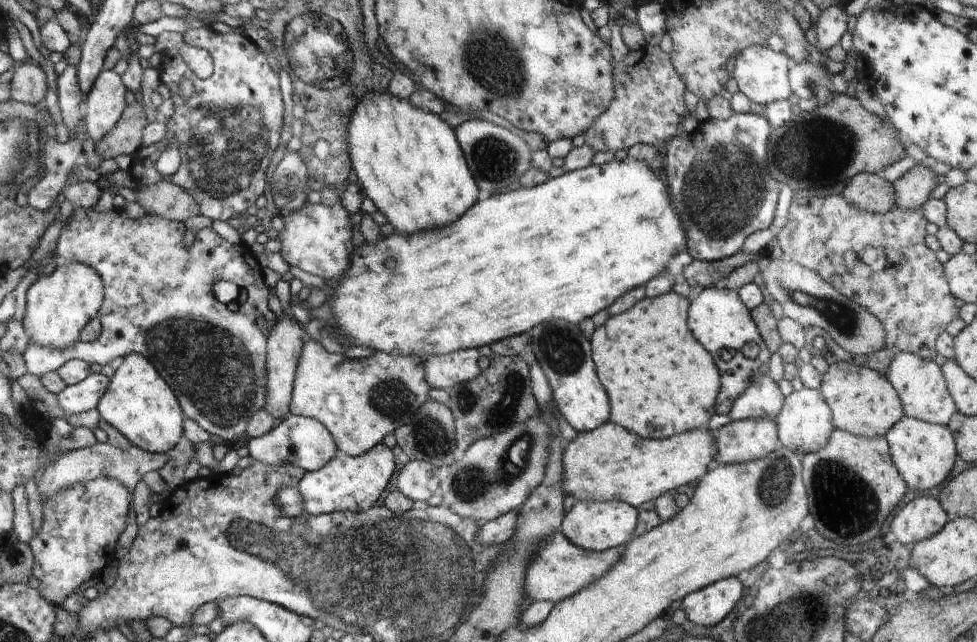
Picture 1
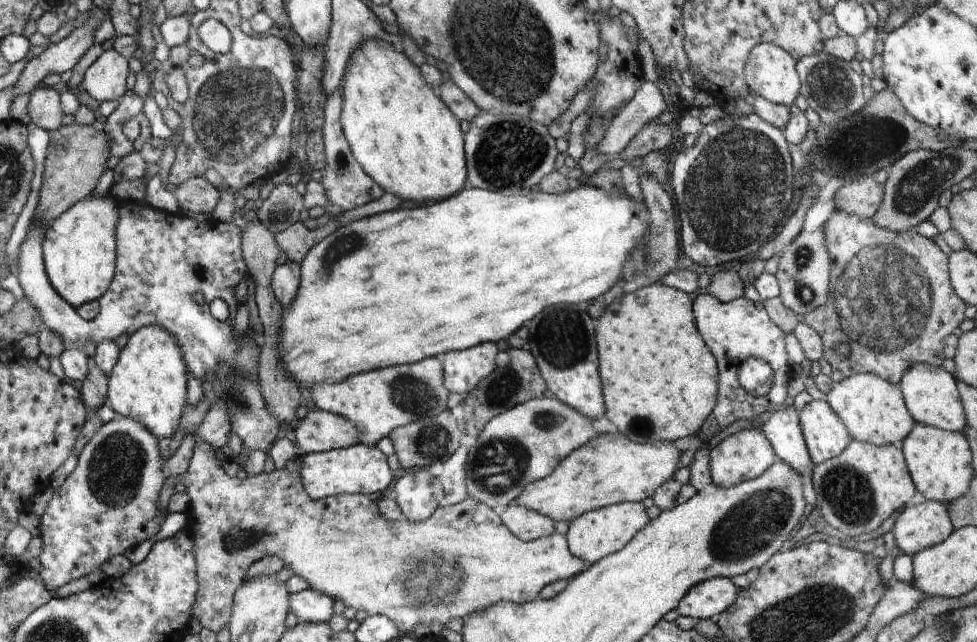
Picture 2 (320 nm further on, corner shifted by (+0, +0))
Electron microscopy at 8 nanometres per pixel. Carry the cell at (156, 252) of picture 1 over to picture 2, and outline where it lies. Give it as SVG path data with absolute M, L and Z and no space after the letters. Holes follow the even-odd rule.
M113 199L119 206L119 225L116 232L118 263L115 266L114 281L107 293L100 299L98 316L90 321L82 319L74 307L53 291L47 278L41 250L44 227L36 225L35 222L30 225L25 241L20 244L18 254L18 276L16 278L20 288L23 289L23 295L41 313L43 327L55 331L70 344L71 348L81 348L87 339L93 339L97 345L102 340L116 340L122 334L130 336L147 325L163 327L178 340L179 346L183 350L183 359L186 360L187 370L189 374L202 380L203 395L211 401L211 406L220 398L229 404L233 433L242 439L244 448L263 451L267 454L275 445L280 424L268 413L266 398L262 394L262 388L257 380L236 379L231 374L236 352L242 343L249 340L251 335L251 330L247 330L238 338L233 334L233 321L239 309L234 297L234 290L239 282L248 276L246 260L243 258L241 228L236 224L214 220L198 222L198 220L188 218L182 213L170 213L155 209L146 202ZM197 294L204 295L204 304L199 305L195 301L194 296ZM216 298L226 302L230 310L229 319L224 322L216 320L209 310L209 305Z

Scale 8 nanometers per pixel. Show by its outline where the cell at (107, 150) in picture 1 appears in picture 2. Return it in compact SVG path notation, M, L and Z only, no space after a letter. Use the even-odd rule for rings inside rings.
M75 121L60 130L50 132L50 144L46 154L44 182L38 194L38 206L34 212L33 222L40 227L49 226L73 205L92 196L100 177L107 169L110 157L111 138L102 126L81 126Z

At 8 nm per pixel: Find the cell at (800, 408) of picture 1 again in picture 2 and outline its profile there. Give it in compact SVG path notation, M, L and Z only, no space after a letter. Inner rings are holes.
M812 400L797 413L806 450L814 464L835 458L848 446L851 438L844 422L824 400Z

